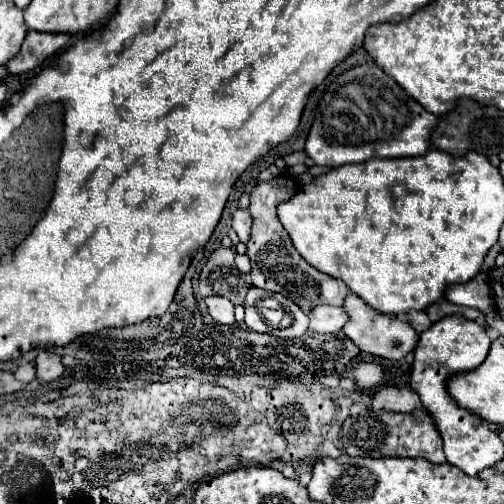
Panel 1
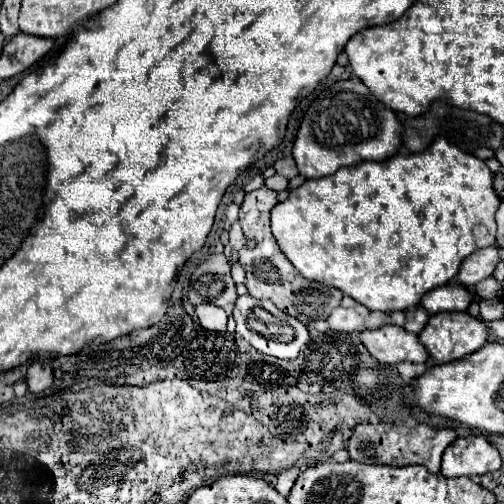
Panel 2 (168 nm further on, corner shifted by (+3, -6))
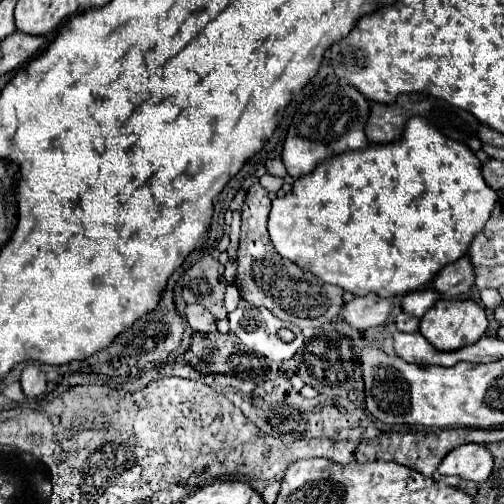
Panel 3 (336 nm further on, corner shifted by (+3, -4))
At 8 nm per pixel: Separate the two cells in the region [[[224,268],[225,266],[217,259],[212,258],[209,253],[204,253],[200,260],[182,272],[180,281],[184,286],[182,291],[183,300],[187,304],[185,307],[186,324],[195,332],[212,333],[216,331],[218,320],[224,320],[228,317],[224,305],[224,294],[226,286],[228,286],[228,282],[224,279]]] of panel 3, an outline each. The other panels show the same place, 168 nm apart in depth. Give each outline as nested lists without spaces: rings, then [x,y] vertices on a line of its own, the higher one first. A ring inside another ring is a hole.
[[[204,253],[193,266],[184,270],[180,281],[184,286],[182,296],[185,304],[201,304],[208,308],[217,320],[227,318],[224,294],[228,282],[224,279],[224,268],[225,266],[209,253]]]
[[[188,304],[185,311],[186,324],[195,332],[212,333],[216,331],[216,316],[201,304]]]

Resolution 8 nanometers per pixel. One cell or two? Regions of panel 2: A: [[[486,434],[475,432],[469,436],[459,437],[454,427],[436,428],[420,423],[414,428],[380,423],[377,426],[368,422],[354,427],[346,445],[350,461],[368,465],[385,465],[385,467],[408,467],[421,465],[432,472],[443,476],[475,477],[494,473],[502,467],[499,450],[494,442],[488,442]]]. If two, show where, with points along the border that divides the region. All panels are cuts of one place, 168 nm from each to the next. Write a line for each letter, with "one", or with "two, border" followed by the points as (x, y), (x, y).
A: two, border (458, 436), (442, 453), (440, 460), (441, 472)

